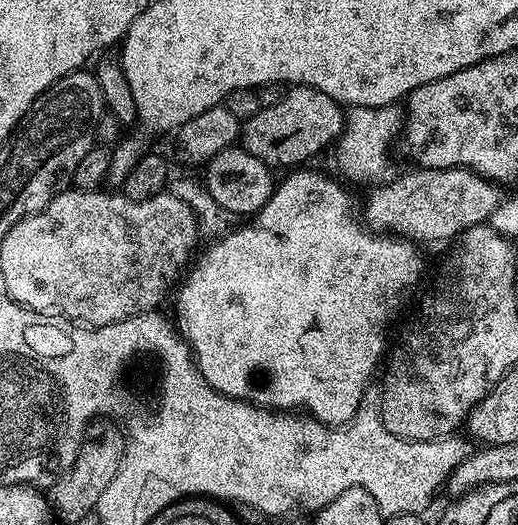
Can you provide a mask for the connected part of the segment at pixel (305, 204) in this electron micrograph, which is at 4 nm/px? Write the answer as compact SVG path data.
M296 169L287 174L290 176L275 186L270 199L251 218L254 219L251 223L238 228L235 226L229 233L211 242L214 244L202 256L201 254L197 256L198 264L196 259L189 268L184 282L176 291L176 296L178 295L176 326L182 338L189 343L190 350L194 352L194 362L198 364L200 373L208 381L208 385L212 385L212 389L216 389L221 395L244 399L248 403L256 403L267 409L301 409L327 427L344 427L364 398L365 391L362 390L365 389L366 382L373 377L374 370L376 375L383 362L384 352L388 347L386 326L389 325L402 294L421 277L422 259L418 256L419 248L413 242L400 237L383 237L381 234L371 233L359 220L358 224L350 216L350 203L342 192L341 182L333 183L316 171L304 170L308 169Z

